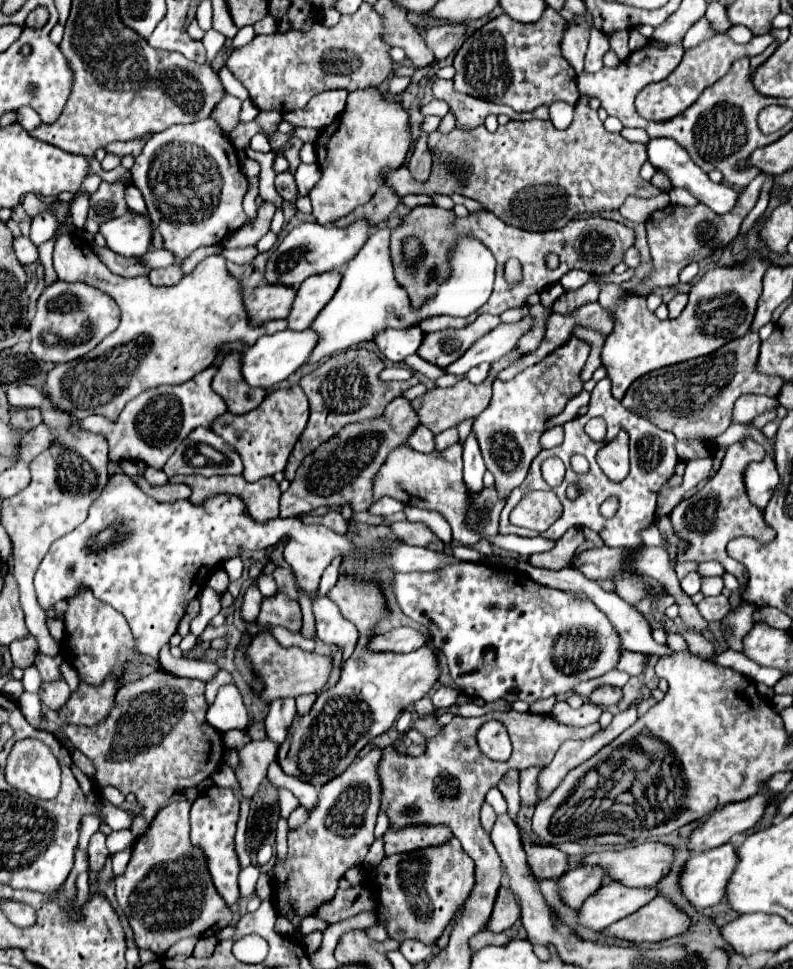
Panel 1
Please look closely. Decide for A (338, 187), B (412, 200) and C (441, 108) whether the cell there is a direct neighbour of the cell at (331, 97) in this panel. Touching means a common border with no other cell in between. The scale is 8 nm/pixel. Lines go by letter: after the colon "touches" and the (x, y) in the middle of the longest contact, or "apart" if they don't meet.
A: touches (344, 106)
B: apart
C: apart

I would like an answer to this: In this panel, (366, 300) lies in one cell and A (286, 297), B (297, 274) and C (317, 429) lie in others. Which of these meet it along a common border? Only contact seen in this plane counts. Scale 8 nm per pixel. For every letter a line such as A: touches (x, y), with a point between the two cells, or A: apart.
A: apart
B: touches (361, 247)
C: touches (341, 351)

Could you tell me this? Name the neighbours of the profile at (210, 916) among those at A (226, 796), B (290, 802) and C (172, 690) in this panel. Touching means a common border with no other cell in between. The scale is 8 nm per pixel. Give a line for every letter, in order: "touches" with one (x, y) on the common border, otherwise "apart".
A: touches (206, 860)
B: apart
C: touches (159, 809)

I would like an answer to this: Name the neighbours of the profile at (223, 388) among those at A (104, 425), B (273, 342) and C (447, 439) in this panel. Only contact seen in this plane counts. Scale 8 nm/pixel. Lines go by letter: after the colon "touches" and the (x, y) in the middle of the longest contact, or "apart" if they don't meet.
A: touches (216, 391)
B: touches (245, 379)
C: apart

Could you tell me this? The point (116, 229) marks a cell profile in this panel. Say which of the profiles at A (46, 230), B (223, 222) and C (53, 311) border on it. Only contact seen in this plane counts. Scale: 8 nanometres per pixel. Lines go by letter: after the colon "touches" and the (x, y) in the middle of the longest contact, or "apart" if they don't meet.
A: apart
B: touches (150, 219)
C: apart

